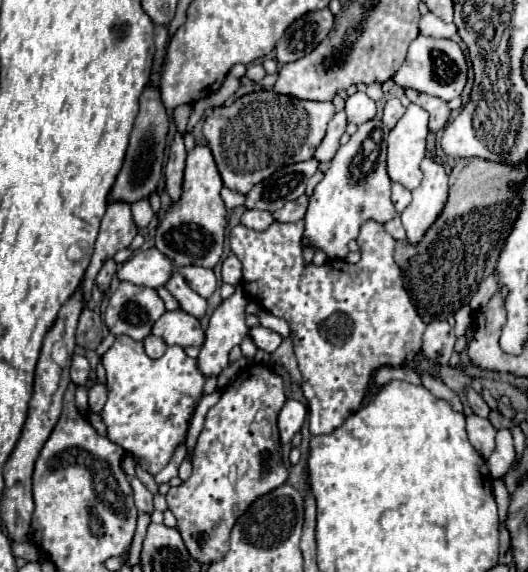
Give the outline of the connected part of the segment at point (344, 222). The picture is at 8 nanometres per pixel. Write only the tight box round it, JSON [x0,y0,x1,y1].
[302,118,398,260]

